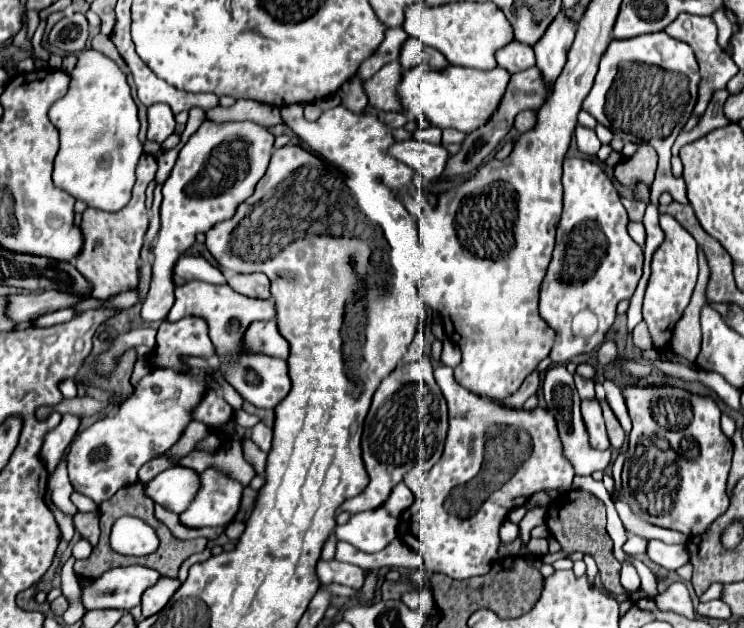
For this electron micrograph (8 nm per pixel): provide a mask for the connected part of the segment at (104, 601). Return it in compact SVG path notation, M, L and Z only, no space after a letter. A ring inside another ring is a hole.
M140 565L117 567L93 579L90 586L82 591L82 605L90 609L124 609L140 605L142 593L152 587L160 575L154 569Z

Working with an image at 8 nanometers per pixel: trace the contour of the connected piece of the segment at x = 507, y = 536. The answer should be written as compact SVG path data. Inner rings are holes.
M504 521L504 525L500 527L499 536L502 543L512 543L516 539L516 525L510 523L510 521Z

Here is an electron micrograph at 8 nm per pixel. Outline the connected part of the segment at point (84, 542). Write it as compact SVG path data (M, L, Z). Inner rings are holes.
M78 539L78 543L72 547L72 555L76 559L86 559L90 555L90 551L92 551L92 545L88 543L88 539Z

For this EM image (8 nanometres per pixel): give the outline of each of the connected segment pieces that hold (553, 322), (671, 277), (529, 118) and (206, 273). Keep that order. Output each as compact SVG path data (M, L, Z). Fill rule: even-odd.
M566 159L562 185L564 185L562 219L556 231L552 261L540 285L540 317L556 331L556 341L548 357L556 363L566 363L568 359L580 353L590 353L594 347L598 347L604 341L606 331L614 323L616 305L622 299L632 297L642 277L642 249L632 241L632 237L626 231L628 215L624 213L624 205L620 203L620 193L616 185L612 185L612 179L604 173L604 169L598 163L586 159ZM582 311L594 315L594 327L584 329L584 325L576 321L576 317L582 315Z
M660 215L660 227L666 233L666 239L652 257L652 275L646 287L646 297L642 307L644 321L650 329L656 351L666 349L666 345L670 343L672 329L676 321L682 317L698 277L698 245L694 237L674 217L668 217L668 215Z
M530 109L518 113L516 119L514 119L514 127L516 127L518 133L526 133L526 131L530 131L530 129L534 127L534 123L536 123L536 113L530 111Z
M184 255L180 257L180 263L176 263L176 285L184 285L192 279L206 281L212 285L222 285L226 283L222 271L206 261L204 257L194 257L194 255Z

